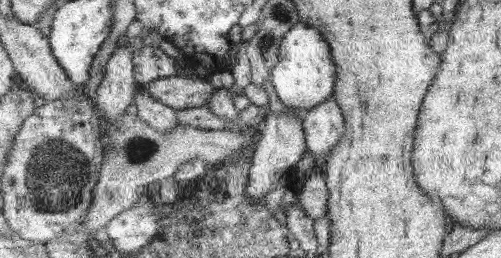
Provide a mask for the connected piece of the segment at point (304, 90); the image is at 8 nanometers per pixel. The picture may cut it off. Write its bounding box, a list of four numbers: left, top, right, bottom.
[270,21,338,112]

